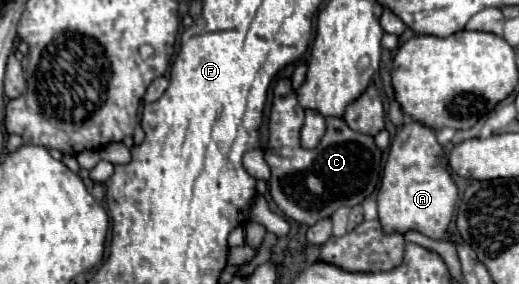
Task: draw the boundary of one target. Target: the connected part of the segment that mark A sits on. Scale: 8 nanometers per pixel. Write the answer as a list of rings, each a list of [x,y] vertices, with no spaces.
[[[409,122],[397,128],[377,192],[379,220],[383,228],[399,228],[401,234],[419,230],[433,240],[443,238],[459,196],[451,170],[441,162],[443,154],[445,150],[437,142],[433,128],[421,122]]]

